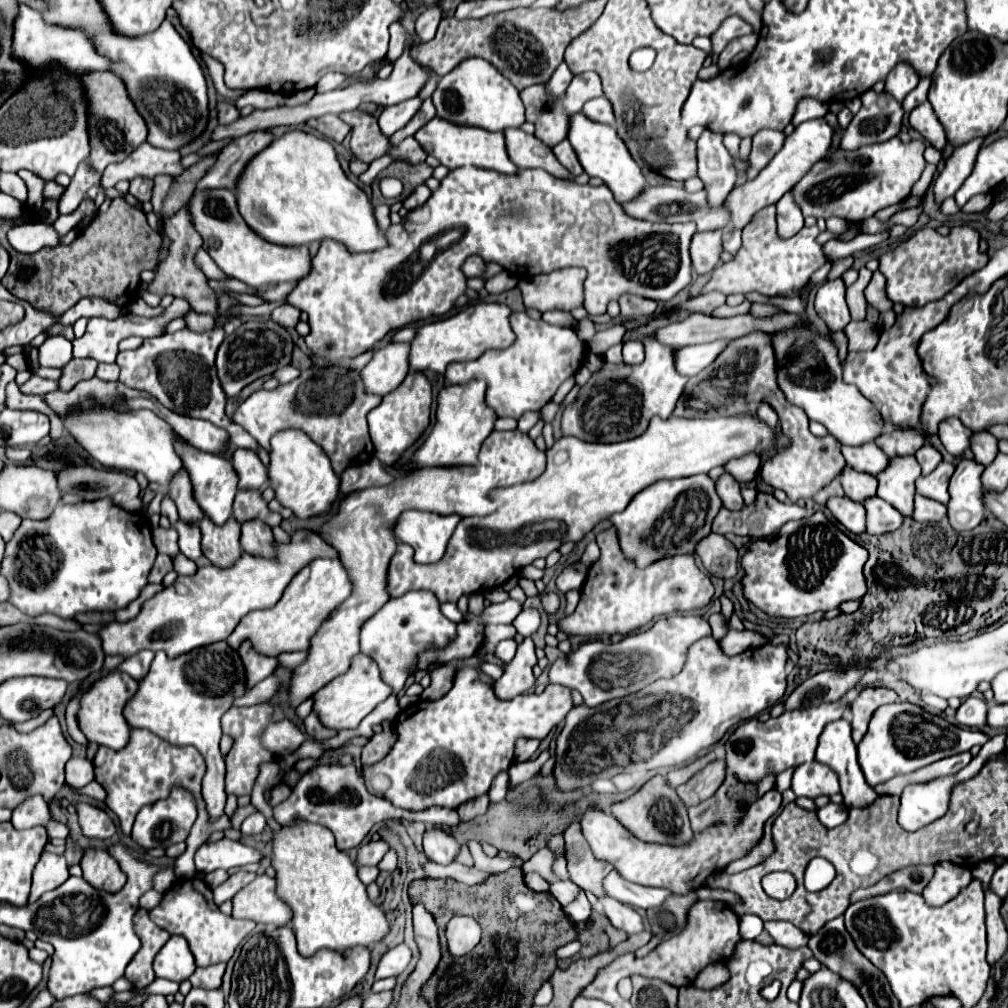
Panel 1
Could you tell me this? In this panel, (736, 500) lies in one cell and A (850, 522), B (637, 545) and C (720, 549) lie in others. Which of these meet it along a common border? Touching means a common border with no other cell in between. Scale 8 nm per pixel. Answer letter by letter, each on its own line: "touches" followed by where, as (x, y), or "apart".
A: apart
B: touches (719, 494)
C: apart

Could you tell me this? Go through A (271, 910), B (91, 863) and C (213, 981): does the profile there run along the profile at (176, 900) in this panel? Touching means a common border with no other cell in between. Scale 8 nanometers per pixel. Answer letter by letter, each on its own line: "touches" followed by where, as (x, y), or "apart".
A: touches (246, 918)
B: apart
C: touches (211, 964)

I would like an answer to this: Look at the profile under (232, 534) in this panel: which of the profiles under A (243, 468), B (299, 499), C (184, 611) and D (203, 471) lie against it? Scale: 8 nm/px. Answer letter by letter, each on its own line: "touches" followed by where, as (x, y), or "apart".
A: apart
B: apart
C: touches (227, 567)
D: touches (215, 523)

